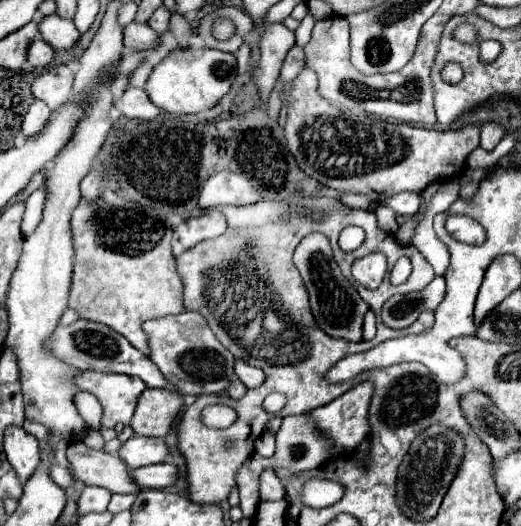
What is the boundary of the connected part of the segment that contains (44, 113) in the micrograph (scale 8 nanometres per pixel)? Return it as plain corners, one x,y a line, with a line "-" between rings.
34,101
28,109
28,113
24,115
24,121
22,121
22,135
24,137
32,137
36,133
42,131
42,127
46,125
50,117
50,111
48,111
48,105
46,103
40,103
40,101

